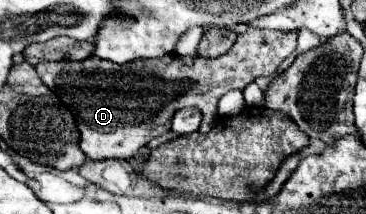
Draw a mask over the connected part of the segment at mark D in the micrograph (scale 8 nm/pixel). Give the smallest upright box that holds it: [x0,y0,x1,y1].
[35,27,297,159]

